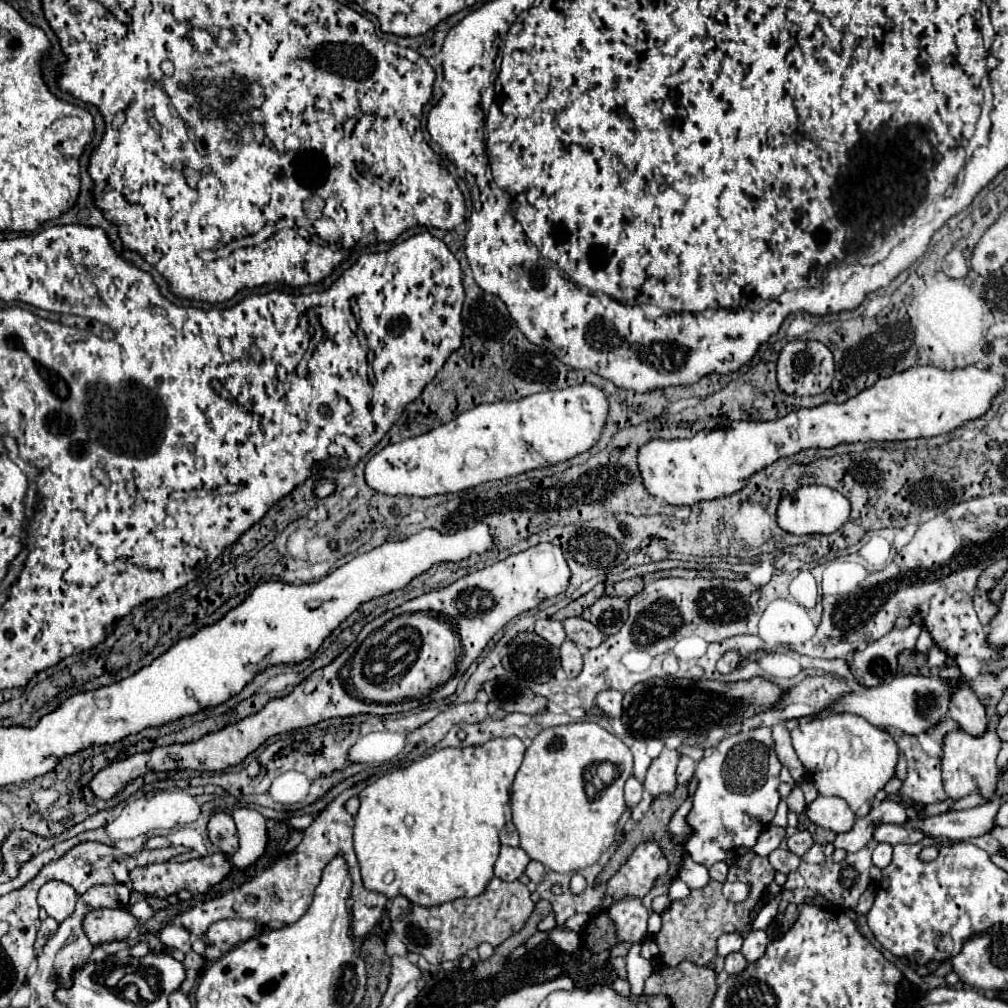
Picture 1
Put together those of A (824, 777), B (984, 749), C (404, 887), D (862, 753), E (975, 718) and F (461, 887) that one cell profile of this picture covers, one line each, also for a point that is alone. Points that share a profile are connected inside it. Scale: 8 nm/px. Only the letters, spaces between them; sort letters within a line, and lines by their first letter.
A D
B
C F
E

